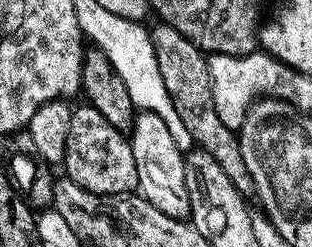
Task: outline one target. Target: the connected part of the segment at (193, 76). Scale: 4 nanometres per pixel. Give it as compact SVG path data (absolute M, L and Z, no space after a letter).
M165 24L157 25L149 27L148 37L152 40L156 52L154 65L156 68L160 68L160 76L164 80L164 88L168 88L172 108L176 108L180 120L184 120L184 128L188 128L195 143L201 150L208 152L208 156L212 156L212 160L216 160L216 164L220 164L220 168L224 168L228 180L236 185L242 196L253 197L255 195L254 181L244 164L244 156L240 156L238 135L226 127L224 120L220 120L214 107L214 93L210 87L211 63L208 61L207 55L199 50L196 44L192 44L192 40L180 36L180 32L176 32L176 28Z

